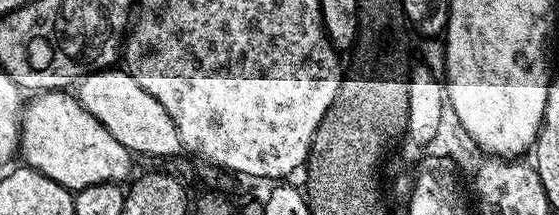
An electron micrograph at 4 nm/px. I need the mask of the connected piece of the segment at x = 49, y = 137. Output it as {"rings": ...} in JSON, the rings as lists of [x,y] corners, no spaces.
{"rings":[[[70,91],[41,92],[32,100],[35,101],[32,104],[30,101],[25,108],[18,150],[26,167],[45,174],[45,178],[53,178],[53,182],[68,190],[78,190],[94,184],[123,182],[123,179],[126,181],[132,175],[133,154],[117,142],[106,126],[85,110]]]}

